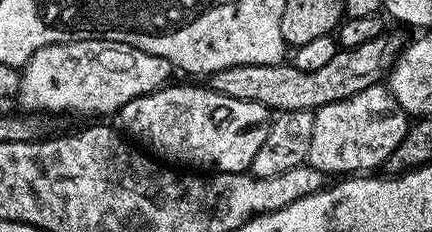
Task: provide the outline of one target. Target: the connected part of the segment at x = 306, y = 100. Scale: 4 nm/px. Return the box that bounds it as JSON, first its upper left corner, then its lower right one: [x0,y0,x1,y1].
[209,31,405,111]

